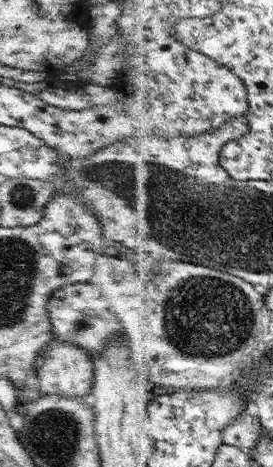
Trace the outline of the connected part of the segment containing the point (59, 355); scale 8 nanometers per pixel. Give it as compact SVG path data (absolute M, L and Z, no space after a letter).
M54 337L47 342L35 358L35 370L41 395L59 394L65 397L89 398L94 382L94 365L89 354L72 341Z

